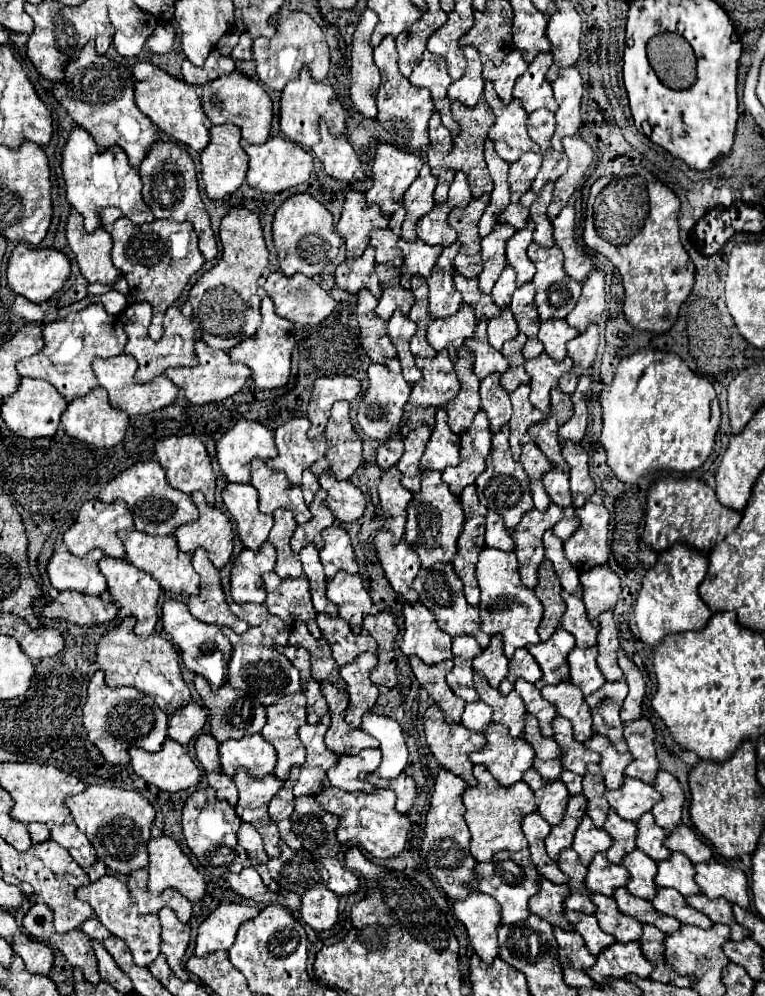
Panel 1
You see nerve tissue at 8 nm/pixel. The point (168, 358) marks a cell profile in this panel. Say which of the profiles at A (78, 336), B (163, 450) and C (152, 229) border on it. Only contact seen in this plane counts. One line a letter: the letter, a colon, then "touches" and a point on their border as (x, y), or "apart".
A: touches (125, 332)
B: apart
C: touches (149, 320)

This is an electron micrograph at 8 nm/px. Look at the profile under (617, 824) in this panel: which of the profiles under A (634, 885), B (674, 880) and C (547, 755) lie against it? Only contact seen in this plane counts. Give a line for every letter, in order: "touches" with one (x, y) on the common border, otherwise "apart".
A: touches (626, 855)
B: apart
C: apart

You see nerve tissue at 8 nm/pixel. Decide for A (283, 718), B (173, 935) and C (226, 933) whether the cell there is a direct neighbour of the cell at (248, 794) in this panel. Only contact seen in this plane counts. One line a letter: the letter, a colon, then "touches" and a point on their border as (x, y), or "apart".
A: touches (277, 777)
B: apart
C: apart

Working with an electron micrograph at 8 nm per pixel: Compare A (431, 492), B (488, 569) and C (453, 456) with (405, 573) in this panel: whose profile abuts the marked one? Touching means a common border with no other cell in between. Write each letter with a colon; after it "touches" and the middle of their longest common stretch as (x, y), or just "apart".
A: touches (413, 551)
B: apart
C: apart

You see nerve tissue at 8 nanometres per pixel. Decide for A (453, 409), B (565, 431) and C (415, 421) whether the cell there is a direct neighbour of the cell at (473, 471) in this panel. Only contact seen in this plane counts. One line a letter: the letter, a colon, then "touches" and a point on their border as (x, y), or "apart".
A: touches (471, 422)
B: apart
C: apart

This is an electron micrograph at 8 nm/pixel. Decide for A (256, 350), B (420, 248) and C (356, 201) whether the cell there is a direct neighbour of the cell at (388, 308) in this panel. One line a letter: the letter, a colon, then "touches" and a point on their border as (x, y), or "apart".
A: apart
B: touches (402, 286)
C: apart

